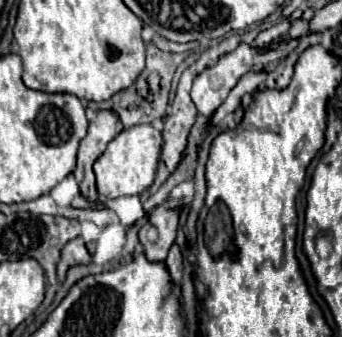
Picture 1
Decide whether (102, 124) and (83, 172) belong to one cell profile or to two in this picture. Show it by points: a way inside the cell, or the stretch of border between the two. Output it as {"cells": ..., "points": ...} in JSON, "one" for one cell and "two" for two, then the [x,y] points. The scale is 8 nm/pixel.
{"cells":"one","points":[[80,167]]}

